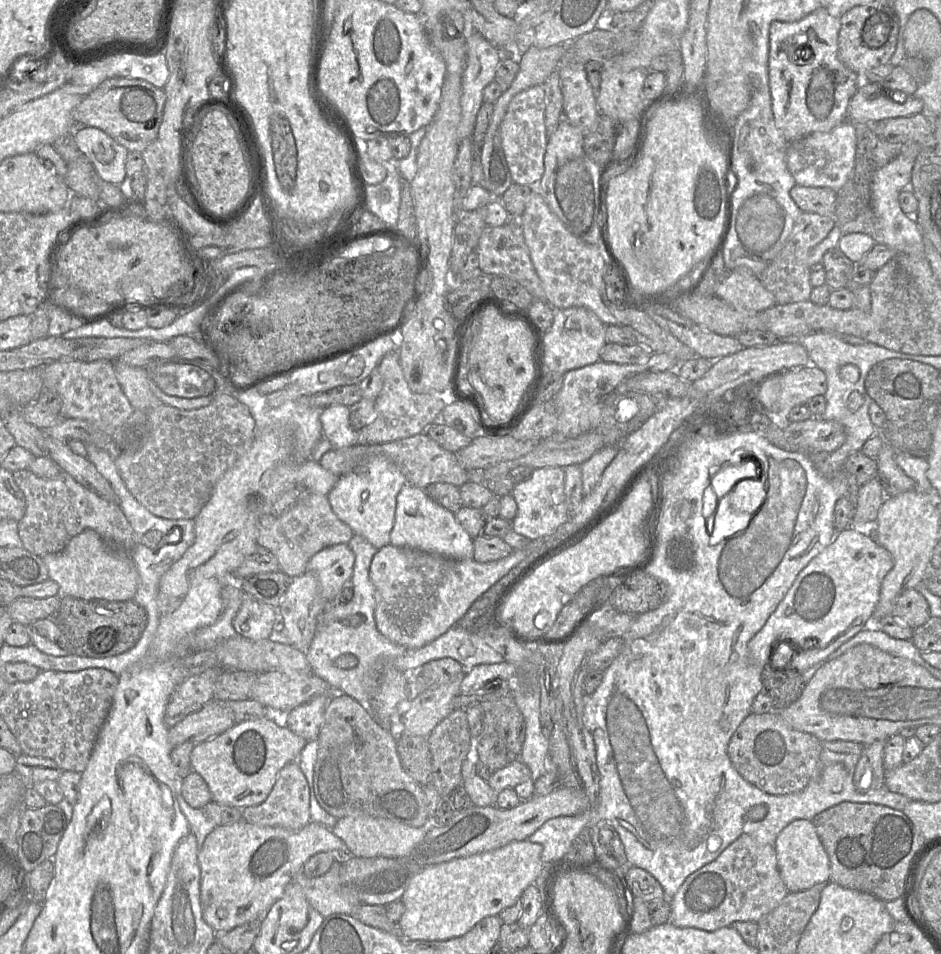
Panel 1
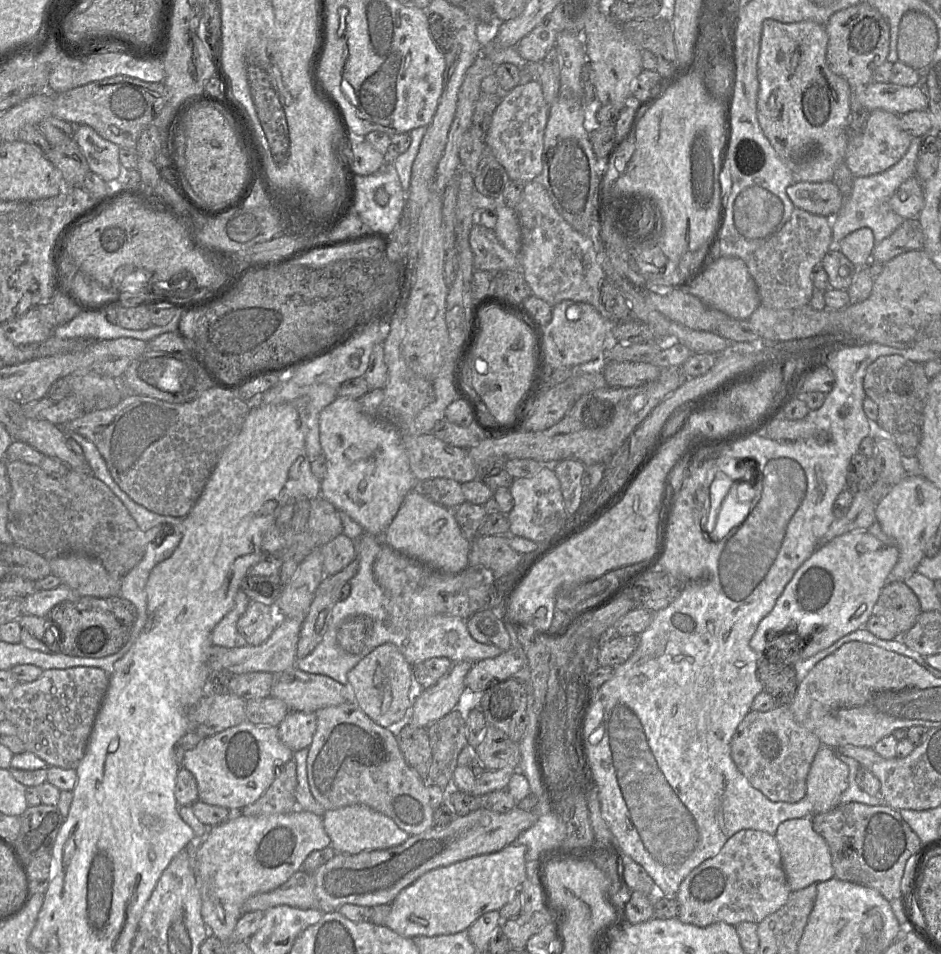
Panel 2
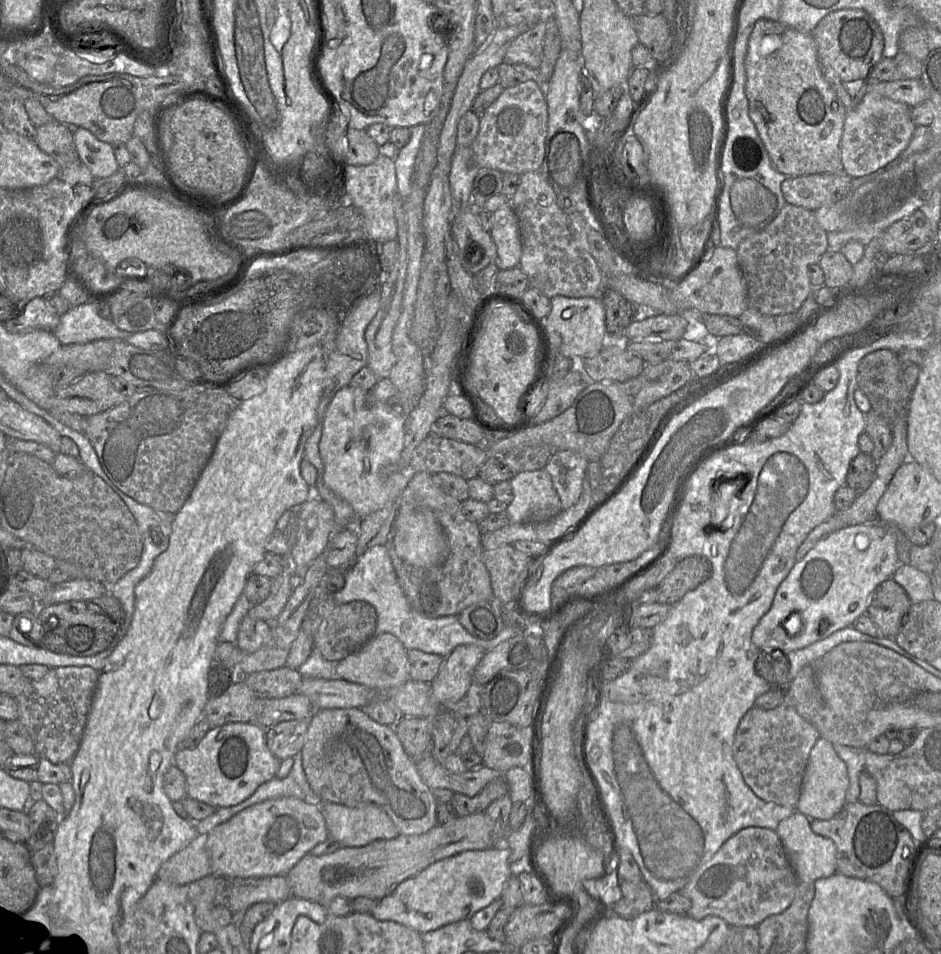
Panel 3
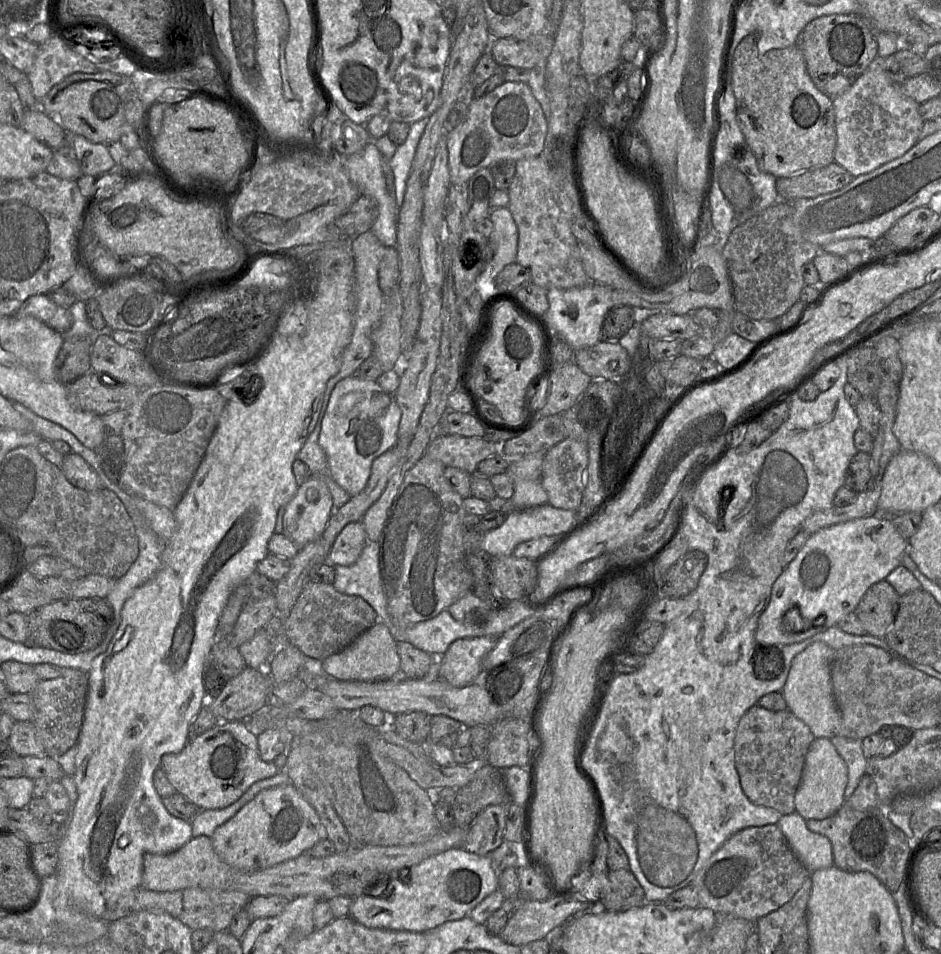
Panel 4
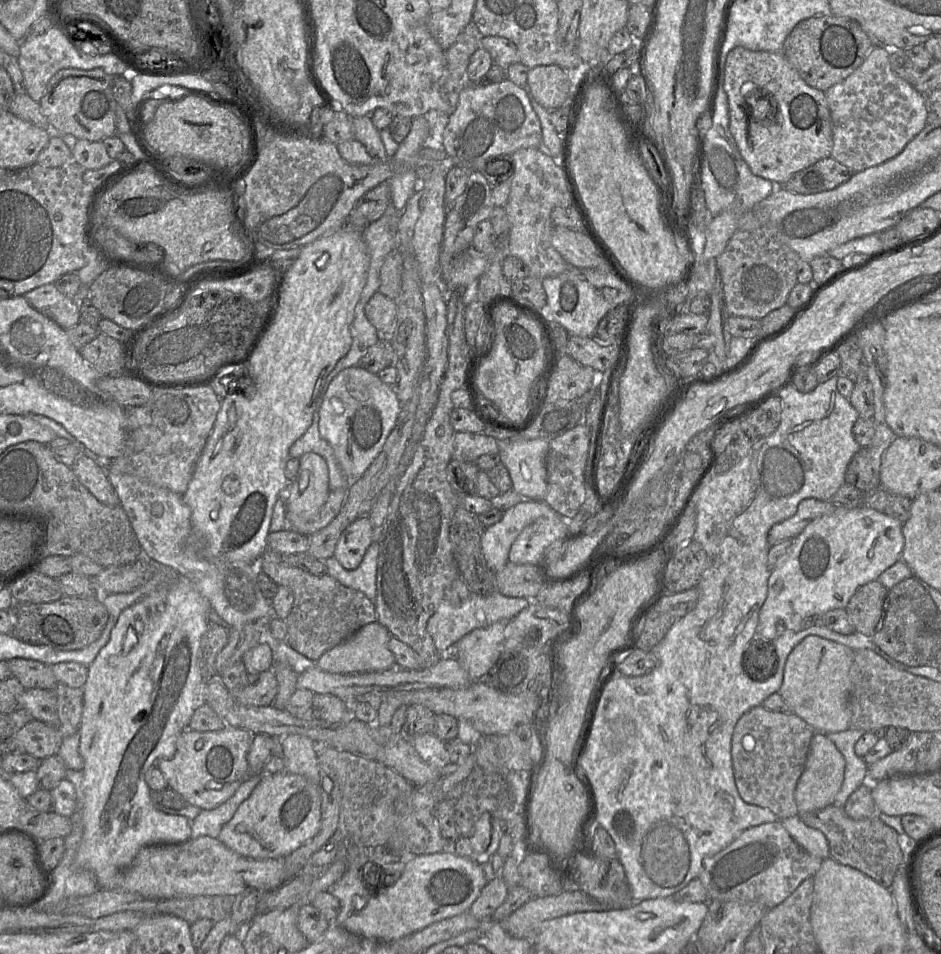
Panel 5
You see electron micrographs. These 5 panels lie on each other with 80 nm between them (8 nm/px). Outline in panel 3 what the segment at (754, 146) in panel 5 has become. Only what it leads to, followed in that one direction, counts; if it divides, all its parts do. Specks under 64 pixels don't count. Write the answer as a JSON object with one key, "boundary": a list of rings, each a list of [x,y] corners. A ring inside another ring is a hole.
{"boundary":[[[760,19],[748,39],[745,94],[749,117],[772,166],[786,176],[843,174],[840,142],[846,108],[822,74],[811,33]]]}

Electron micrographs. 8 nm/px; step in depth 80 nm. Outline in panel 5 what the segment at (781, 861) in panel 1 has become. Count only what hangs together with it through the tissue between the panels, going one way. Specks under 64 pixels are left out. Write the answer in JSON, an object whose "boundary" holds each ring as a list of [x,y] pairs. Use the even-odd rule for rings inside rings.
{"boundary":[[[798,815],[785,818],[781,823],[805,851],[823,860],[830,857],[828,840],[820,830],[807,826]]]}

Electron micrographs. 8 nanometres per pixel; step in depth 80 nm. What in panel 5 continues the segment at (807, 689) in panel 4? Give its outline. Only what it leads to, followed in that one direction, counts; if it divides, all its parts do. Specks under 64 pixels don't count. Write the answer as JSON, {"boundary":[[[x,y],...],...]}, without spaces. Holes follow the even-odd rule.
{"boundary":[[[811,635],[800,641],[787,658],[779,693],[791,712],[811,725],[816,732],[829,734],[850,728],[850,668],[854,653],[853,649],[843,644]]]}

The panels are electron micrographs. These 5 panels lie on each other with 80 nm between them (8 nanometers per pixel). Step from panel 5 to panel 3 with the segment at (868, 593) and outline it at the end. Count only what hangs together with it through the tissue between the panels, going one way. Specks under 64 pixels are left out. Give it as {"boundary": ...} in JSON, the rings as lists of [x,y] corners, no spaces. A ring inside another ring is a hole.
{"boundary":[[[890,578],[876,588],[866,613],[885,637],[895,637],[911,604],[905,589]]]}

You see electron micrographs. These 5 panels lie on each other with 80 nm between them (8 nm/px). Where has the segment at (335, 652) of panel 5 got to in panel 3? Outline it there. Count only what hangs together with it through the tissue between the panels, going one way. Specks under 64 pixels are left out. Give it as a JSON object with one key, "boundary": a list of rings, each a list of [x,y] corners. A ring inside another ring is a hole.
{"boundary":[[[384,633],[374,636],[358,651],[337,662],[336,674],[339,680],[387,691],[410,679],[407,650],[392,634]]]}

